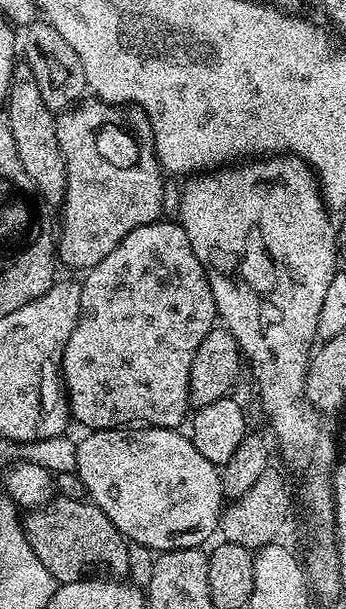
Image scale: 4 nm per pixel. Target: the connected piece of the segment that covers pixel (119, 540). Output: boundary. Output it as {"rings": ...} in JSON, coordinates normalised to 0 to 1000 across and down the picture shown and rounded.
{"rings":[[[162,816],[124,833],[81,837],[64,847],[64,854],[66,874],[95,901],[95,908],[107,908],[118,928],[130,928],[130,934],[142,934],[142,941],[153,941],[162,959],[173,961],[306,944],[355,947],[370,943],[370,887],[355,883],[350,874],[327,862],[327,856],[315,856],[303,841],[289,833],[275,831],[272,826],[237,819]]]}

